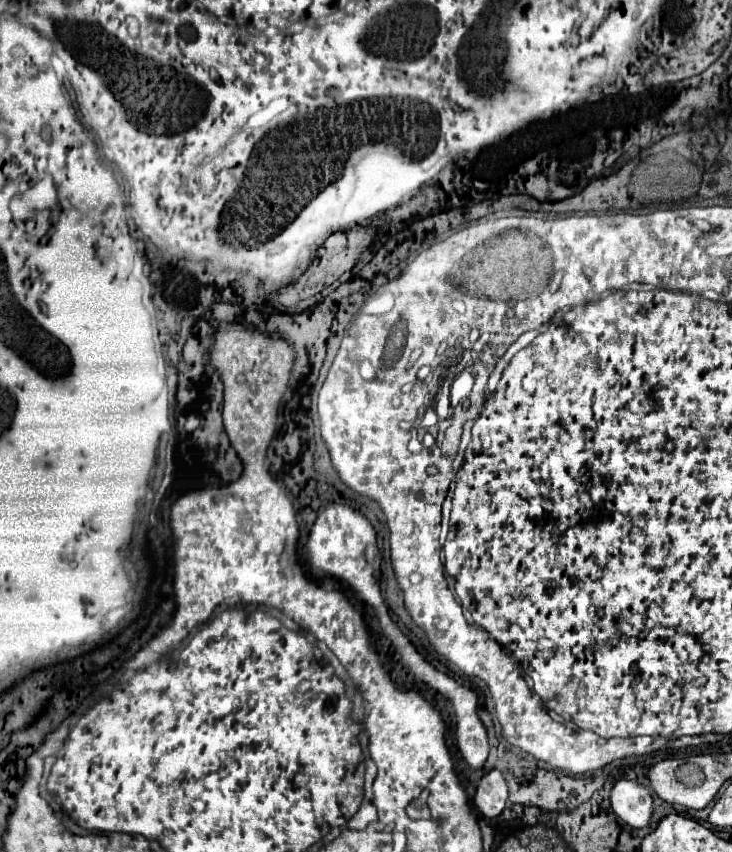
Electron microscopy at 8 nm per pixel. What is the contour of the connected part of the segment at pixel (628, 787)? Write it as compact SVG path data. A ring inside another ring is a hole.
M629 779L615 783L611 791L611 807L627 825L637 829L647 827L653 817L653 797L649 789Z

